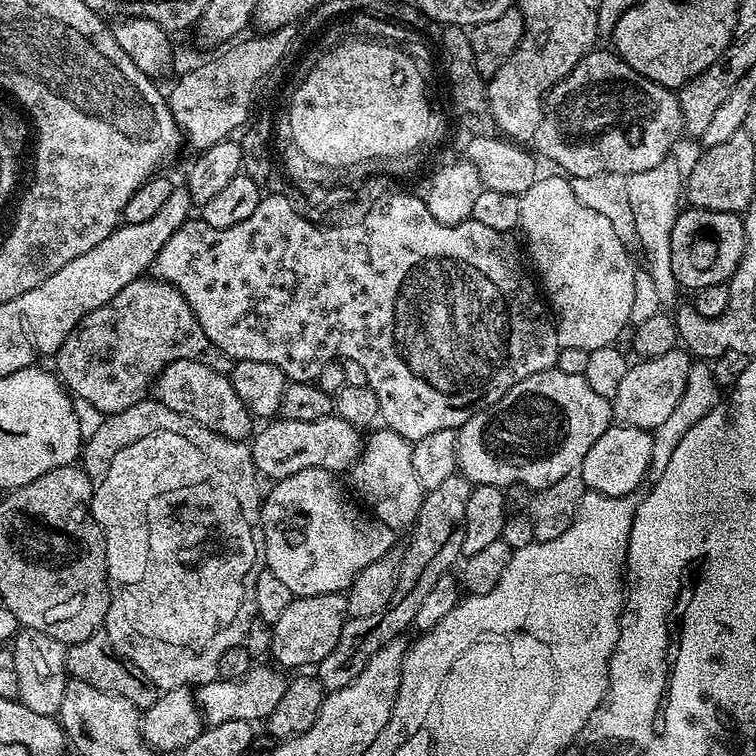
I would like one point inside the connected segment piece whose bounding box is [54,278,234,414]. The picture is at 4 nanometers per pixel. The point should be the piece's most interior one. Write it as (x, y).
(111, 360)

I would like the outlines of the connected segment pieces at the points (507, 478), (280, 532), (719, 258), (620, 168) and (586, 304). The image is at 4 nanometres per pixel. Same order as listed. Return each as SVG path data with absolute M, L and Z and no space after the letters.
M555 370L530 374L518 382L498 402L481 408L458 429L456 434L456 463L459 475L473 484L525 484L531 490L539 490L566 478L566 474L577 471L586 453L598 438L613 423L609 397L596 393L590 382L578 374L562 374Z
M321 468L298 470L298 474L290 474L290 478L282 478L275 481L271 485L272 489L269 492L267 489L266 495L263 497L260 506L260 525L264 531L264 562L267 571L274 573L292 591L293 597L330 594L331 592L347 593L348 587L354 582L354 578L358 578L358 574L362 574L362 570L366 570L366 566L378 562L378 558L389 555L393 551L392 546L396 542L396 536L398 536L397 529L386 526L381 520L377 520L375 516L369 514L367 511L359 510L360 512L356 512L355 506L352 505L353 497L349 495L346 488L346 493L344 493L343 486L336 480L339 479L333 473L322 470Z
M685 207L674 222L670 239L671 265L681 289L727 284L742 262L746 246L744 221L737 213Z
M600 51L586 53L578 66L574 66L566 78L557 80L548 91L542 122L538 122L538 130L534 130L531 141L541 157L544 155L550 163L557 164L561 168L557 169L569 177L588 178L603 172L627 177L632 172L650 170L667 159L671 148L679 142L680 136L685 135L684 110L680 106L679 95L673 89L647 80L615 51Z
M555 174L556 176L541 175L534 182L534 186L530 186L530 190L526 190L523 196L520 197L520 205L522 206L522 214L520 215L519 231L524 232L524 236L528 239L528 252L532 255L532 260L536 263L535 275L538 277L539 283L542 285L543 291L548 291L547 299L552 299L551 307L554 309L554 320L556 326L556 333L558 334L558 342L561 348L566 346L578 346L578 350L586 350L593 352L602 346L613 346L616 337L621 333L621 329L630 324L631 306L634 303L634 280L637 271L637 265L632 265L629 249L624 248L621 239L618 238L614 232L614 226L610 224L609 219L603 214L598 214L595 210L590 210L589 206L584 206L578 200L574 190L571 188L570 179L565 178L563 175Z

